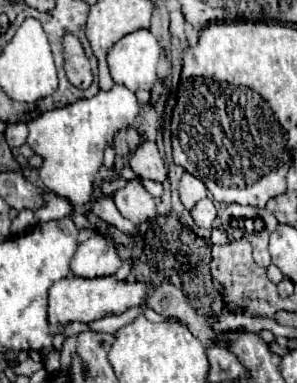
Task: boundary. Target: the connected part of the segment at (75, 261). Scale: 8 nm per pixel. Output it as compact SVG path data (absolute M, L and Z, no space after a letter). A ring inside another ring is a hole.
M96 233L94 237L86 239L78 247L78 251L72 257L70 271L76 277L94 279L94 277L114 275L120 265L122 265L122 261L120 261L114 245L106 237Z

